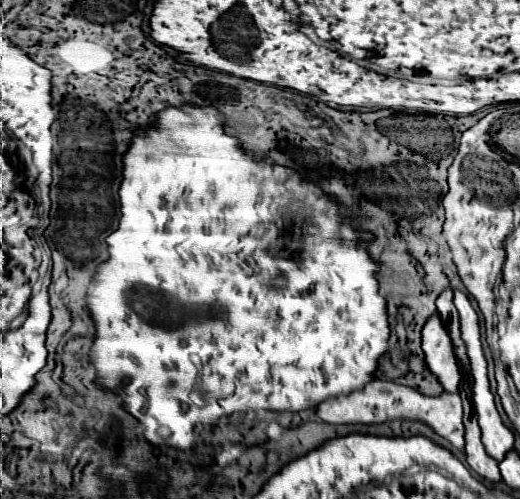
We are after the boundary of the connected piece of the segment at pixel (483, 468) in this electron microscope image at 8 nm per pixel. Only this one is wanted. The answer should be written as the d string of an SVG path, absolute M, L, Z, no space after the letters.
M471 418L463 420L465 424L465 454L467 454L467 464L483 478L487 478L489 482L499 482L501 474L499 474L499 466L497 460L491 458L481 442L481 430L479 424L473 422Z

